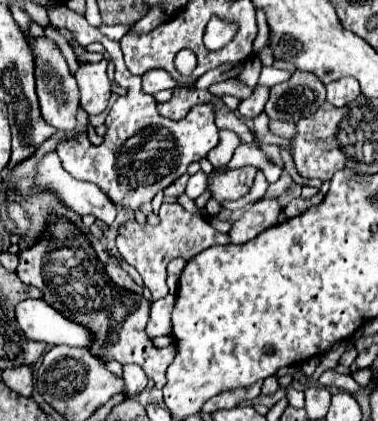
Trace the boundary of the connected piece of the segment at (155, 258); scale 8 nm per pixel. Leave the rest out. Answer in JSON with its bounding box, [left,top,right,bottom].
[116,201,228,301]

